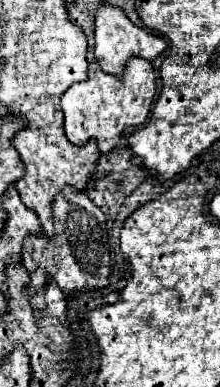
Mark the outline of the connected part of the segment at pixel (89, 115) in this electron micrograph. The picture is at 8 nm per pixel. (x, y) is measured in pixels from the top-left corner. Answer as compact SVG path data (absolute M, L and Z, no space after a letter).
M131 58L127 62L127 70L123 80L119 76L105 74L99 64L89 64L89 78L85 82L73 84L61 96L61 110L65 114L65 136L71 144L83 146L89 140L97 140L101 152L111 152L119 146L123 132L135 126L141 126L147 116L155 96L157 76L153 66L143 58Z

